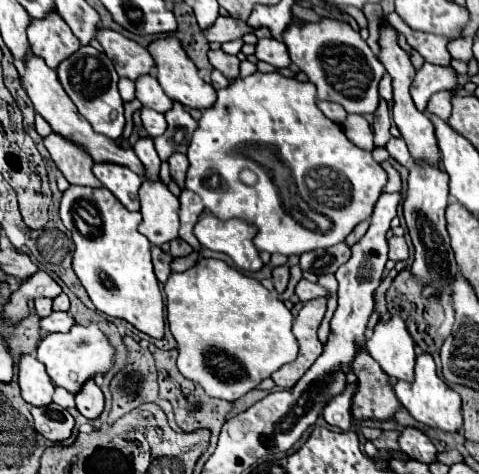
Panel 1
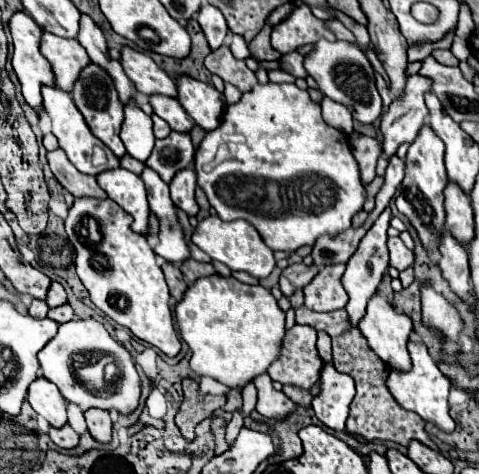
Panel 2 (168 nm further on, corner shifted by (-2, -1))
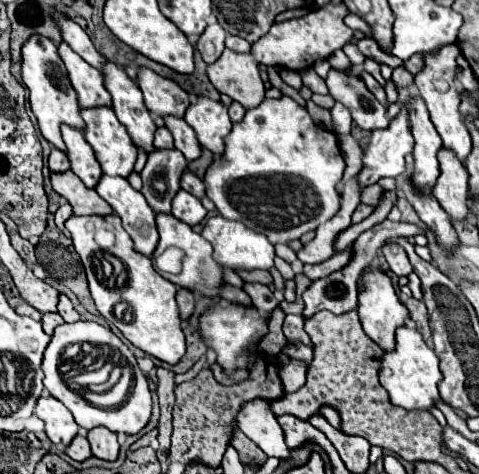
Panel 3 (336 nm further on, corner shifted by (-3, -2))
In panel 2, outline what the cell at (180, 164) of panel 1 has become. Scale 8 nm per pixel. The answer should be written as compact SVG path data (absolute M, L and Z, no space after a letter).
M186 168L186 170L180 170L172 184L170 184L170 196L172 196L172 202L184 210L188 216L196 216L198 214L198 204L194 200L194 188L196 188L196 174L192 168Z

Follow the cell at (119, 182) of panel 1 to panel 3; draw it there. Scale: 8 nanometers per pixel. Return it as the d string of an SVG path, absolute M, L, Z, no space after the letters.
M103 175L95 189L113 207L113 213L121 217L123 229L131 235L135 249L151 257L159 237L155 227L155 213L147 205L143 193L133 189L125 177L111 175Z

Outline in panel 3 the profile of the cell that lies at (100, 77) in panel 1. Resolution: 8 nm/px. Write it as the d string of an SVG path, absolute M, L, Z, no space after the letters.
M89 107L81 109L85 121L85 139L93 145L93 151L101 163L105 175L127 177L133 171L137 151L123 129L121 121L115 117L111 107Z

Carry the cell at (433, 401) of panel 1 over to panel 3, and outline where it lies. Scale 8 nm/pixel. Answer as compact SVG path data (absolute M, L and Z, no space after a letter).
M399 327L397 329L397 347L393 353L385 353L383 365L379 371L379 381L387 389L391 403L407 409L407 411L429 411L435 407L439 399L439 381L443 379L439 371L439 361L431 347L423 341L417 329Z

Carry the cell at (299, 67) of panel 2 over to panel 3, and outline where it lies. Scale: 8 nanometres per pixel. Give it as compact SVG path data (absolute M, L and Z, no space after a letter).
M313 67L299 71L299 75L301 75L301 79L303 79L303 85L307 85L313 93L329 93L325 81L313 71Z

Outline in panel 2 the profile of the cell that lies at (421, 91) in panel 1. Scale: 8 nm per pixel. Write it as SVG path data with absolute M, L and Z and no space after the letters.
M414 74L408 78L402 96L394 98L388 112L382 114L380 134L382 134L382 154L390 160L398 146L404 142L414 142L418 130L428 116L424 94L430 90L430 80Z

